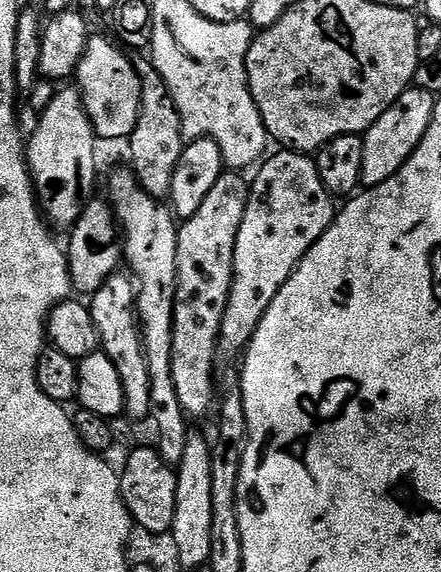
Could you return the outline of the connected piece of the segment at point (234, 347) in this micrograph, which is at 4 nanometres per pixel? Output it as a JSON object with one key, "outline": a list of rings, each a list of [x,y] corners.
{"outline":[[[279,151],[276,157],[270,157],[258,166],[259,174],[255,181],[253,177],[250,182],[251,194],[245,207],[245,219],[241,219],[241,227],[237,231],[237,243],[233,251],[233,279],[227,306],[220,321],[217,344],[218,352],[222,356],[224,353],[227,357],[238,358],[246,350],[277,291],[281,291],[281,287],[299,266],[299,260],[315,246],[317,239],[321,239],[333,220],[333,197],[321,183],[318,164],[310,156],[294,151]]]}

